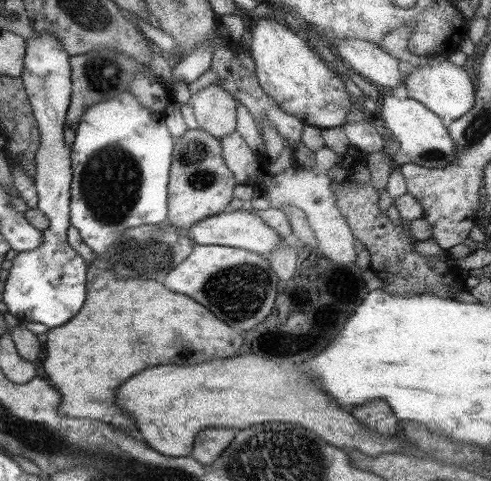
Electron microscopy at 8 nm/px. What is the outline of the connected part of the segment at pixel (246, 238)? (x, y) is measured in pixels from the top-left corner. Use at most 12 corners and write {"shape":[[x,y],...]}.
{"shape":[[226,209],[186,230],[193,244],[265,256],[287,245],[258,216]]}

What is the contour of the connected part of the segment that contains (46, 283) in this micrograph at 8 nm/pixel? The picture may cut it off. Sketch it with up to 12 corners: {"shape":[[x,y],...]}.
{"shape":[[51,33],[25,40],[24,90],[38,126],[41,242],[3,282],[21,324],[65,325],[85,298],[86,262],[66,241],[69,55]]}

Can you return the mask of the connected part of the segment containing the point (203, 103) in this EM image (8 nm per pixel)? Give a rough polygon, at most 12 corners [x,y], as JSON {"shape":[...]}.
{"shape":[[217,85],[188,99],[199,129],[235,130],[236,102]]}

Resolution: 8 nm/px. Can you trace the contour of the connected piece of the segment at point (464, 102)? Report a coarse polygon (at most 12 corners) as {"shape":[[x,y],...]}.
{"shape":[[416,66],[407,96],[445,122],[473,108],[465,67]]}

